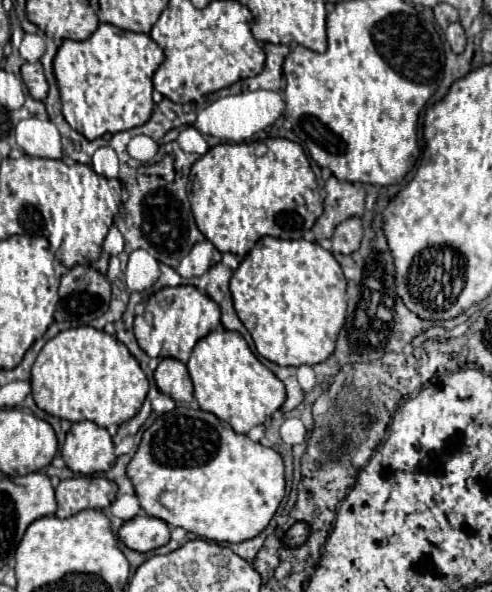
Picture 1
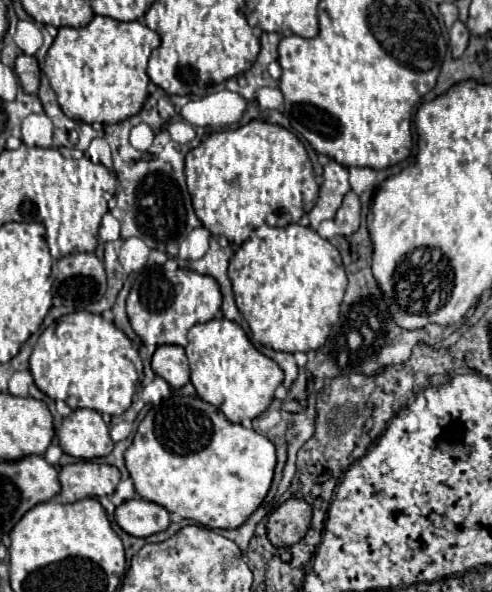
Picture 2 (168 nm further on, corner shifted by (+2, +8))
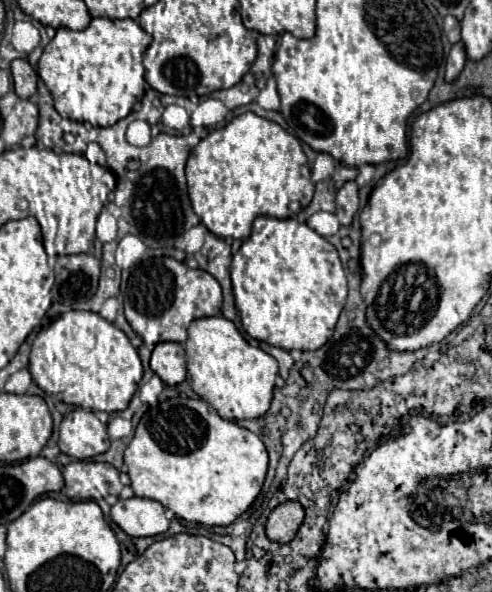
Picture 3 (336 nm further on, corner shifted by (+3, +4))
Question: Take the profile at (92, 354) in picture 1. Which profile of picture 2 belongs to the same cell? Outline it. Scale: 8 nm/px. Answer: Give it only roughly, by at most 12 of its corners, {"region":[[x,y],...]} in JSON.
{"region":[[61,316],[29,358],[35,386],[119,416],[143,380],[131,340]]}

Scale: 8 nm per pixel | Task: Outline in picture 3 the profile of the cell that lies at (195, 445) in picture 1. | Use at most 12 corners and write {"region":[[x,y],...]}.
{"region":[[178,394],[124,452],[136,496],[228,526],[268,452]]}

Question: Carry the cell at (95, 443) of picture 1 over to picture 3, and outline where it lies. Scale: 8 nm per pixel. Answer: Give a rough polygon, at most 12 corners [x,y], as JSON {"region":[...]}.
{"region":[[76,408],[60,424],[58,446],[78,460],[110,448],[106,424]]}

